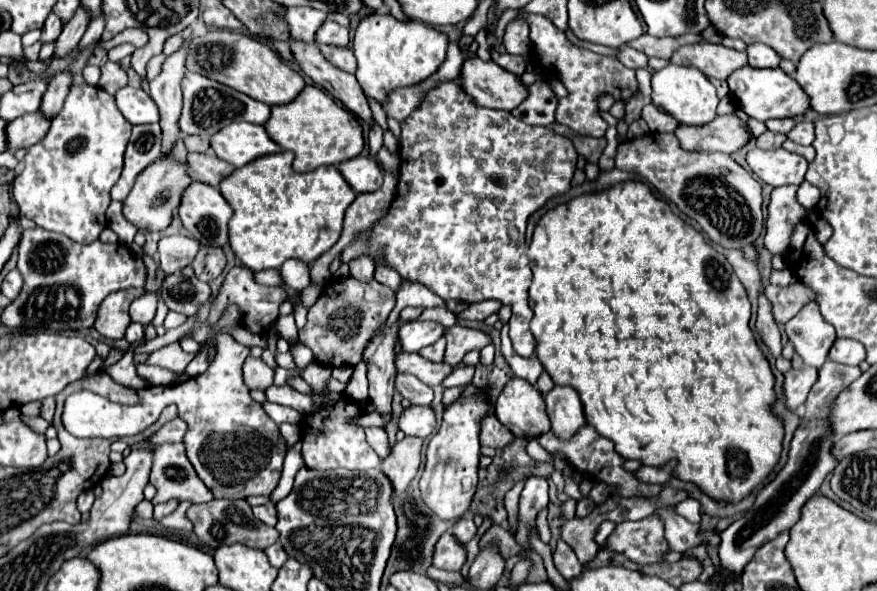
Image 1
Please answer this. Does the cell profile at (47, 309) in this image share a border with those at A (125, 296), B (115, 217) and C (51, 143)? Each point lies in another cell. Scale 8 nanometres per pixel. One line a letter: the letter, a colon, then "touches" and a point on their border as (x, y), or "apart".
A: touches (108, 295)
B: touches (123, 244)
C: touches (66, 235)

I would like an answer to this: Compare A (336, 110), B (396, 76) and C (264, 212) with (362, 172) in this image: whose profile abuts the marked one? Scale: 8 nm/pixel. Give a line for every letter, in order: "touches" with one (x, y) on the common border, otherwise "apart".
A: touches (348, 159)
B: apart
C: touches (345, 180)

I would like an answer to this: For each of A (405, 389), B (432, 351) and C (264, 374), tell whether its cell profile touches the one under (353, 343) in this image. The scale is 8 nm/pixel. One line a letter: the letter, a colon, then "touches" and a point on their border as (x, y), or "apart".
A: apart
B: apart
C: apart

